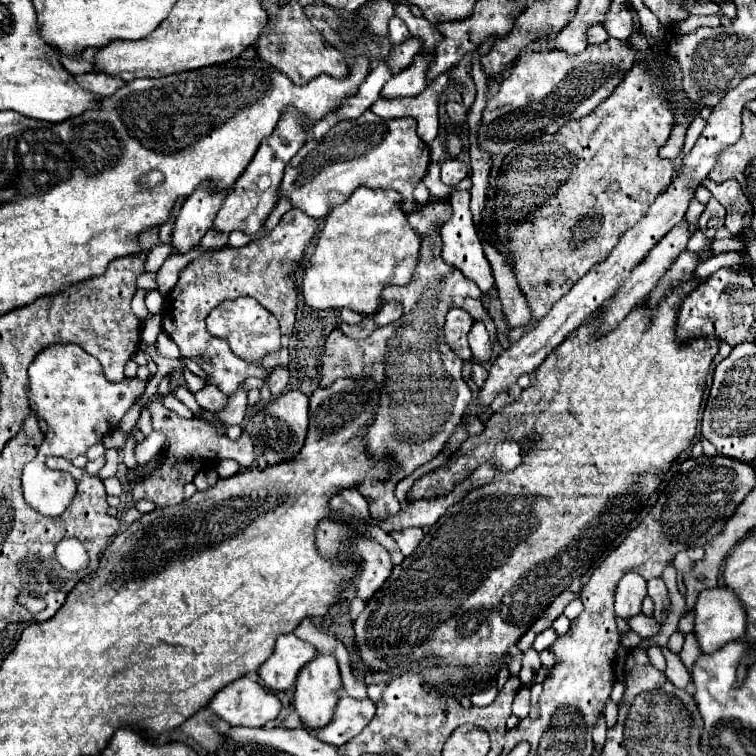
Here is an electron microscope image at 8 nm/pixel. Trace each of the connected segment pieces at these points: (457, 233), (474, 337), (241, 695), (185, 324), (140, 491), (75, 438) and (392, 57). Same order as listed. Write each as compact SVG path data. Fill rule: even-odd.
M452 190L450 192L450 204L452 204L452 218L442 226L442 258L444 262L460 268L464 272L466 278L474 280L483 294L488 293L494 287L494 276L492 276L492 268L486 260L486 256L482 254L482 246L480 246L480 238L476 234L474 222L472 222L472 214L470 214L470 192L466 190Z
M474 320L468 340L470 340L470 350L476 360L480 360L480 362L490 360L490 336L488 336L488 330L484 328L484 324Z
M244 676L238 684L226 686L216 696L216 702L210 702L210 708L230 726L256 728L276 720L282 704L276 694Z
M292 208L282 216L280 224L266 238L252 240L242 248L226 246L220 252L214 252L212 256L200 254L194 262L190 262L180 270L178 284L166 296L166 300L170 302L166 302L166 308L162 310L162 330L176 344L182 344L182 346L204 344L204 348L208 348L210 354L212 352L220 354L222 392L226 394L236 392L238 384L242 384L248 376L266 378L276 364L289 364L289 338L292 336L294 314L298 306L298 286L296 286L294 272L300 266L316 232L318 232L318 222L312 220L310 216L304 216L304 212L296 212L296 208ZM238 296L256 298L268 312L272 312L278 318L280 332L282 332L282 342L280 342L282 346L278 352L278 360L266 360L264 364L244 364L244 360L240 360L240 356L236 356L228 348L228 342L216 340L208 334L206 322L204 322L208 312L216 308L216 304L220 304L222 300L230 300Z
M160 400L148 404L152 412L152 424L154 430L160 430L166 434L166 444L160 454L160 462L156 468L146 472L134 486L132 498L134 502L140 500L152 500L156 508L164 506L174 506L184 500L184 484L192 482L194 476L204 470L206 462L218 462L218 460L236 460L242 468L250 468L254 464L254 444L248 436L248 432L242 432L238 440L230 440L228 436L220 436L210 424L196 420L196 418L182 418L162 406Z
M54 344L44 348L28 368L30 376L30 406L36 416L42 416L48 424L46 440L40 446L38 462L44 464L50 456L76 458L86 454L86 450L102 442L102 438L112 432L128 408L144 394L146 382L132 378L112 384L104 378L100 362L96 362L88 352L84 352L78 344Z
M408 38L406 42L402 42L400 46L394 46L390 50L390 54L386 56L386 64L390 68L392 74L400 72L400 68L408 68L408 64L412 64L412 56L416 56L416 52L420 52L420 40L416 38Z

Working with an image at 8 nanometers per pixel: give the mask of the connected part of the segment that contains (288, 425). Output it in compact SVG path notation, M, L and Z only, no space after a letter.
M290 390L274 400L270 400L266 406L262 406L256 416L252 418L248 432L256 444L256 448L266 456L268 464L278 464L284 460L290 460L304 444L306 432L308 432L308 396L300 390Z

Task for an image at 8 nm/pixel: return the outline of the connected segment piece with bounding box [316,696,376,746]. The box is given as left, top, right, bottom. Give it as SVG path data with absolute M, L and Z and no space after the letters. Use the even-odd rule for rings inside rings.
M350 696L340 698L334 718L328 726L316 730L316 736L328 744L342 746L356 734L360 734L376 714L376 704L370 698L356 700Z

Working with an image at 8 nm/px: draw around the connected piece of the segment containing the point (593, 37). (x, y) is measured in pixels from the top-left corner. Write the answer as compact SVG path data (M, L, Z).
M595 24L588 29L587 39L590 44L601 44L606 42L608 34L601 24Z

